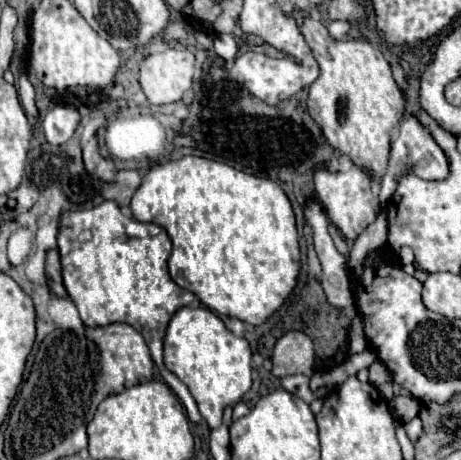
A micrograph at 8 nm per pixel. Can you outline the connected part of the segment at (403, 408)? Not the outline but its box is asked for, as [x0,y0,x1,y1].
[390,396,420,424]

